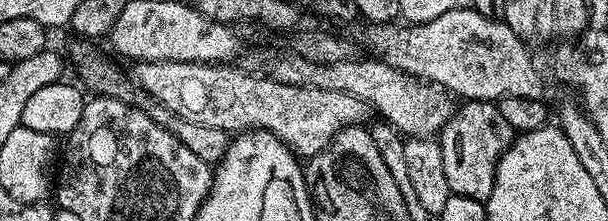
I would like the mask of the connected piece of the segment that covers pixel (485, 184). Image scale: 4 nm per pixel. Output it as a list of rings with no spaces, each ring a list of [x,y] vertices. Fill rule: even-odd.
[[[484,99],[463,102],[440,132],[444,173],[448,176],[448,189],[451,195],[472,197],[485,203],[496,181],[500,157],[510,148],[515,138],[516,132],[512,125],[508,125],[508,121],[504,121],[497,102]]]

